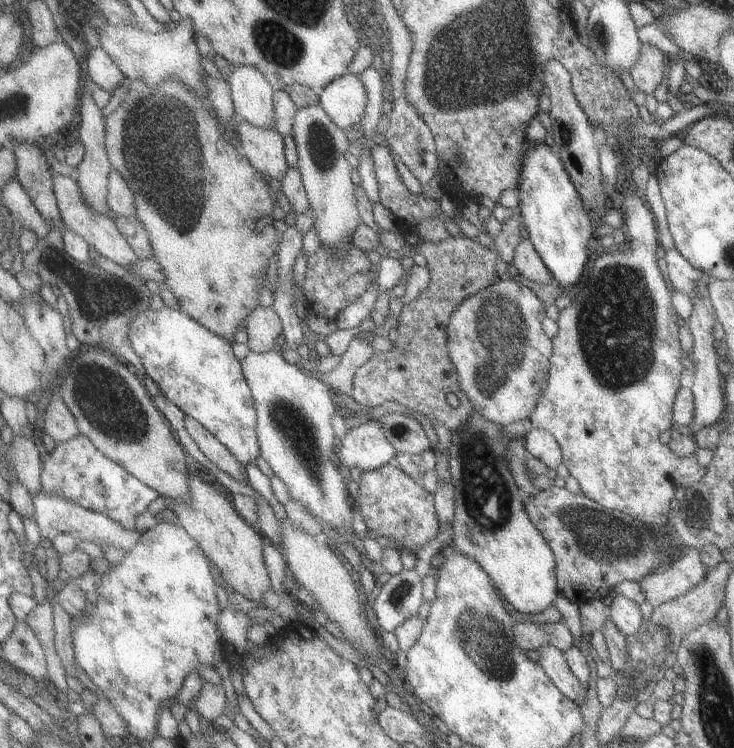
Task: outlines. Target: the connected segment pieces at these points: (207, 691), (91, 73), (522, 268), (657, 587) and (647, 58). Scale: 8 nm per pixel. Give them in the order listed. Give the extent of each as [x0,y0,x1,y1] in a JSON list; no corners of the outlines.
[[195,682,229,721],[84,47,127,94],[511,238,553,285],[638,548,708,607],[630,43,670,96]]

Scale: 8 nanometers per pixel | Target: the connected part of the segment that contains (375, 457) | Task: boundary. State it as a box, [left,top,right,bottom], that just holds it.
[338,418,400,473]

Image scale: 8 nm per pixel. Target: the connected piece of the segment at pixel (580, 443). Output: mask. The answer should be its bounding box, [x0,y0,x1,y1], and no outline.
[529,186,707,530]

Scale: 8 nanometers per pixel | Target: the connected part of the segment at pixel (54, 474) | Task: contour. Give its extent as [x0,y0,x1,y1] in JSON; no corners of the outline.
[42,434,160,529]

